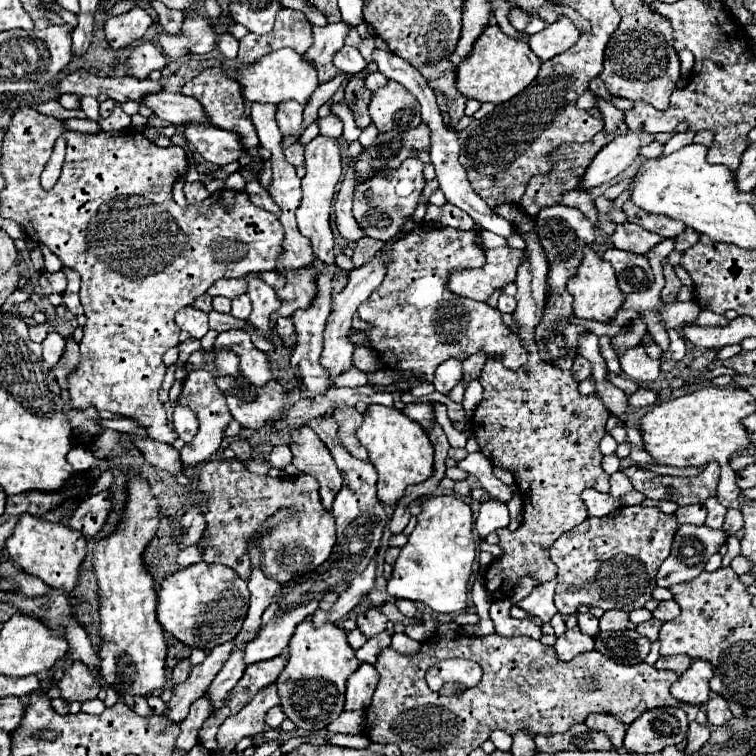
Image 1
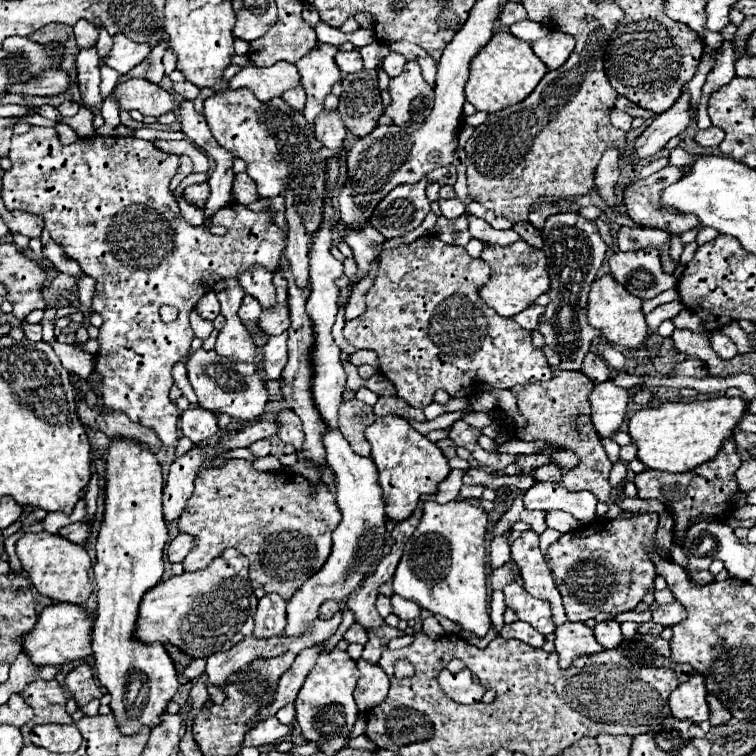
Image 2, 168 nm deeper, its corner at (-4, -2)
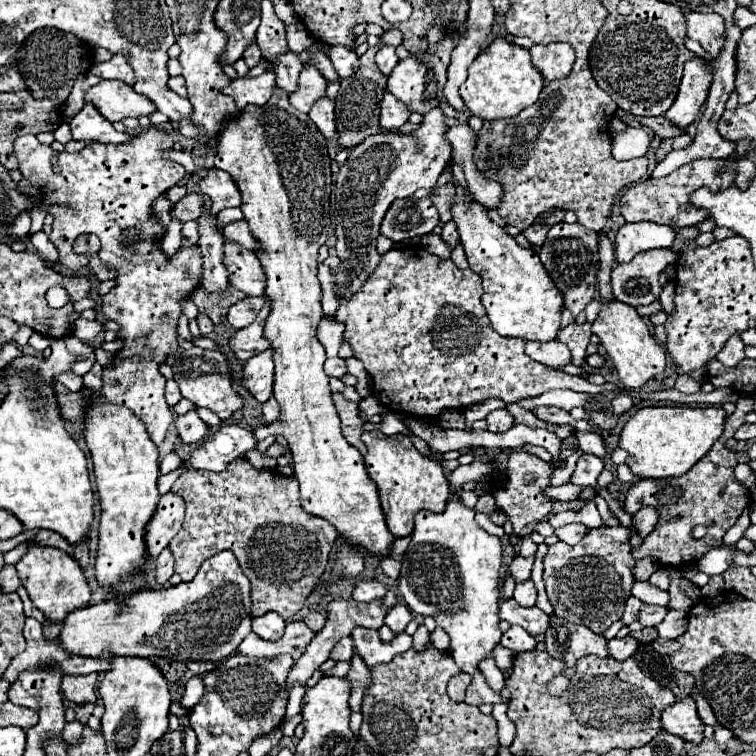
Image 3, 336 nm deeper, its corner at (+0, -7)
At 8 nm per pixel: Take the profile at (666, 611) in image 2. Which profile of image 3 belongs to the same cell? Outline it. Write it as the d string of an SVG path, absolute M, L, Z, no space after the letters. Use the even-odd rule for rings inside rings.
M642 605L640 615L638 615L638 621L644 627L656 627L660 621L664 621L666 613L668 613L666 607L660 607L660 605Z

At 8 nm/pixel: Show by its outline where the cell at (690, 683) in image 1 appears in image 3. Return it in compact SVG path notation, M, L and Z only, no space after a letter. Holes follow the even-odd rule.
M692 697L676 701L672 707L664 709L660 717L660 725L664 731L678 735L684 741L692 741L694 745L700 745L704 739L704 723L696 713L696 705Z

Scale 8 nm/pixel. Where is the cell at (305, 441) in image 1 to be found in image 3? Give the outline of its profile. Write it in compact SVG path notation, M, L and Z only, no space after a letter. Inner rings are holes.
M270 397L270 399L262 405L262 413L264 413L264 419L266 419L268 423L274 423L274 421L276 421L276 417L280 415L280 409L278 409L278 403L276 403L274 397Z

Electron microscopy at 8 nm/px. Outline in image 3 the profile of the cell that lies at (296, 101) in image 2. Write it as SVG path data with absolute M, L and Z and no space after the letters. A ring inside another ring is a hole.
M294 51L282 53L280 57L276 57L272 61L274 73L276 73L276 85L288 93L292 93L298 87L298 75L304 67L304 63L300 61L300 55Z

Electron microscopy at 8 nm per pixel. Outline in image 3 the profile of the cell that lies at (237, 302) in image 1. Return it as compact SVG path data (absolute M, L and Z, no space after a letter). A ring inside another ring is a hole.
M246 297L246 299L238 301L238 303L234 303L234 305L228 309L226 321L228 321L234 329L248 327L248 325L256 319L256 315L258 315L258 311L262 309L264 301L266 301L264 297Z

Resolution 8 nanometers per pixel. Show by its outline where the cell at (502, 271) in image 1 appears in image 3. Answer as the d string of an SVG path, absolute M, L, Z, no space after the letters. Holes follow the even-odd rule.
M454 175L450 183L456 187L456 197L450 205L452 221L458 227L460 243L466 251L470 267L482 277L482 303L492 327L502 337L520 337L524 341L554 341L560 331L564 297L540 263L538 253L520 247L514 237L510 237L488 217L486 209L478 201L466 201L468 193Z

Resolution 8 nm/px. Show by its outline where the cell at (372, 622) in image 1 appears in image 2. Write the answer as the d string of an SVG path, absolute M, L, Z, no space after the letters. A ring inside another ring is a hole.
M352 624L350 630L344 634L346 642L358 642L358 644L366 644L368 640L368 628L364 628L362 624Z

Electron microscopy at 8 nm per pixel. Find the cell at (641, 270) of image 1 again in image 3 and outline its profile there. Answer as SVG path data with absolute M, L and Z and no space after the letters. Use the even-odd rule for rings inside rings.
M652 249L638 253L630 263L620 263L612 271L616 299L632 307L658 301L662 291L658 275L666 265L676 263L676 259L678 255L672 249Z

